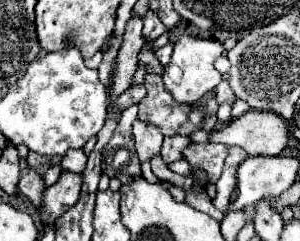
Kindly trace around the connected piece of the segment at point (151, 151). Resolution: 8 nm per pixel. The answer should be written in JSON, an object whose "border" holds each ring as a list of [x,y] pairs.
{"border":[[[143,120],[133,122],[133,140],[135,140],[135,152],[141,162],[151,160],[161,152],[161,130],[155,124],[145,124]]]}

